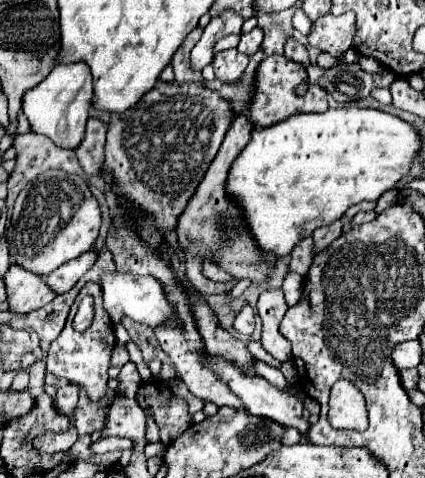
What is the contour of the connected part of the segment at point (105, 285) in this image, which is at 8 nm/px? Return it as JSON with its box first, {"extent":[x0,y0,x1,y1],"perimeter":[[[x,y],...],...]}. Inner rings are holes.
{"extent":[101,273,181,329],"perimeter":[[[113,273],[101,277],[101,289],[103,289],[103,301],[105,311],[111,315],[113,323],[119,323],[121,317],[131,317],[137,323],[145,323],[151,329],[157,329],[167,323],[175,323],[181,329],[181,321],[177,317],[175,305],[165,297],[165,289],[161,289],[161,283],[155,277],[135,277],[125,273]]]}

